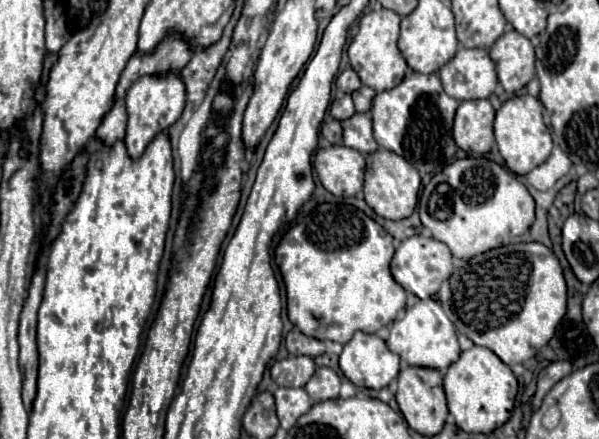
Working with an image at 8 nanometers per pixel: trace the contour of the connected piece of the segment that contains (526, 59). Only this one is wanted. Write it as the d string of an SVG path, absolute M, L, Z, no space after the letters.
M508 30L490 50L498 80L506 92L522 90L534 76L534 46L516 30Z

